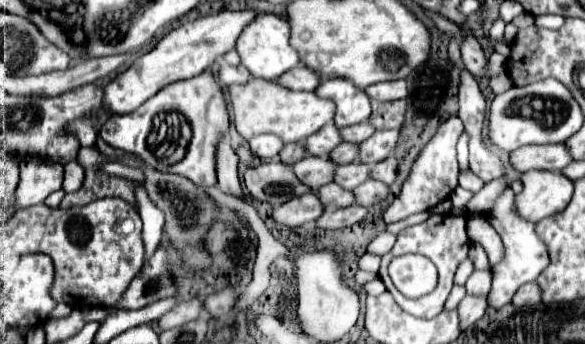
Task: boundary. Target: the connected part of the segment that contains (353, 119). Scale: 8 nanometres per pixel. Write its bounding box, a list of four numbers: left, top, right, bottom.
[315,78,371,128]

